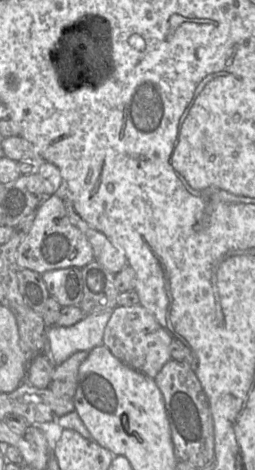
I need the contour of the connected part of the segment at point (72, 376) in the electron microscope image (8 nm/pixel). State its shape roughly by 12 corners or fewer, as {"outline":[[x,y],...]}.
{"outline":[[88,351],[55,365],[48,388],[58,397],[75,396],[79,367]]}

